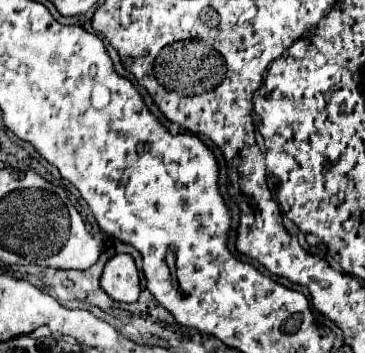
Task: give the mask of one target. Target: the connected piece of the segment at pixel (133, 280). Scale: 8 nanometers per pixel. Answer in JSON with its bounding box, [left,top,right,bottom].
[101,254,139,302]

